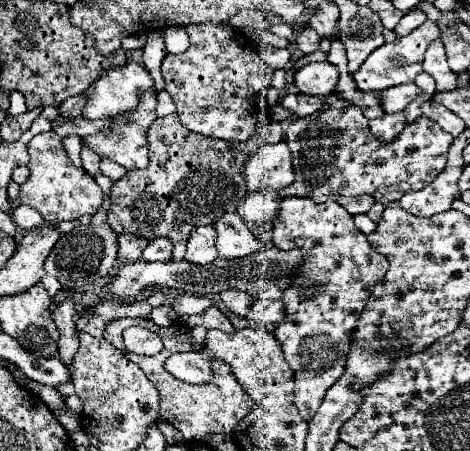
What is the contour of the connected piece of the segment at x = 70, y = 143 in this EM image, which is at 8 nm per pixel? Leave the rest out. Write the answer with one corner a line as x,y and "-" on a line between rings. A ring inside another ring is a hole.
66,136
66,138
62,138
62,146
66,148
66,154
70,156
72,164
78,164
78,168
82,168
80,166
80,150
82,150
80,136

